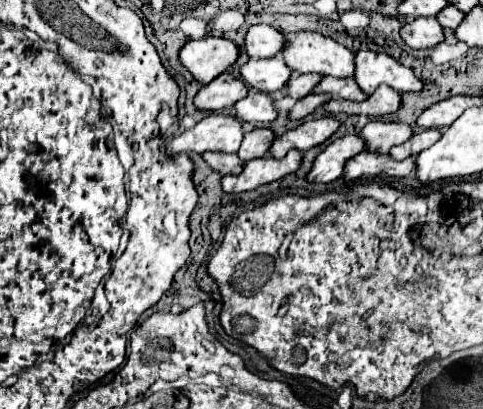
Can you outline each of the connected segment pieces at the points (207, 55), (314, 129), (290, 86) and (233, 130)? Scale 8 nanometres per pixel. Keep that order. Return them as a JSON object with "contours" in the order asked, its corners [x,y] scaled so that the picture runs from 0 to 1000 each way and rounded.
{"contours":[[[[429,88],[416,98],[391,98],[371,122],[371,147],[416,205],[433,205],[458,176],[491,147],[495,122],[478,98],[453,88]]],[[[689,284],[627,298],[623,308],[607,313],[607,318],[594,318],[590,328],[573,333],[569,347],[557,362],[557,377],[565,386],[586,386],[607,362],[619,367],[619,372],[631,372],[648,357],[669,352],[698,313],[702,313],[702,293],[689,289]]],[[[611,181],[590,205],[590,230],[602,235],[602,240],[611,240],[611,244],[619,244],[619,240],[636,235],[665,191],[669,191],[665,181]]],[[[437,279],[408,298],[395,318],[383,318],[379,328],[358,333],[342,367],[350,381],[375,377],[375,372],[491,372],[503,342],[503,313],[499,298],[482,284],[462,279]]]]}

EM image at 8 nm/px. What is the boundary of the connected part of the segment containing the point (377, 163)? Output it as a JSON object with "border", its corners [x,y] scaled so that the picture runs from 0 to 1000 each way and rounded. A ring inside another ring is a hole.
{"border":[[[747,372],[714,396],[714,440],[739,440],[739,435],[781,435],[781,430],[814,430],[834,435],[847,430],[859,411],[859,386],[843,386],[830,396],[814,396],[814,386],[793,377],[764,377]]]}

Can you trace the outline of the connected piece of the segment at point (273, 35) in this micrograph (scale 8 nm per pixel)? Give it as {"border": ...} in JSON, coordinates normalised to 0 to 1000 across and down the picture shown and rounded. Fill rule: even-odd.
{"border":[[[532,59],[511,73],[503,117],[520,142],[565,142],[582,112],[590,112],[590,103],[594,93],[578,73],[553,59]]]}

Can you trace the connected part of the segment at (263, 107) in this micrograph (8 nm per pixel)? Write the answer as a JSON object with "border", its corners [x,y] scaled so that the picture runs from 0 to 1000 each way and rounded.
{"border":[[[516,220],[516,230],[487,254],[487,269],[499,298],[561,298],[573,289],[561,235],[536,220]]]}

